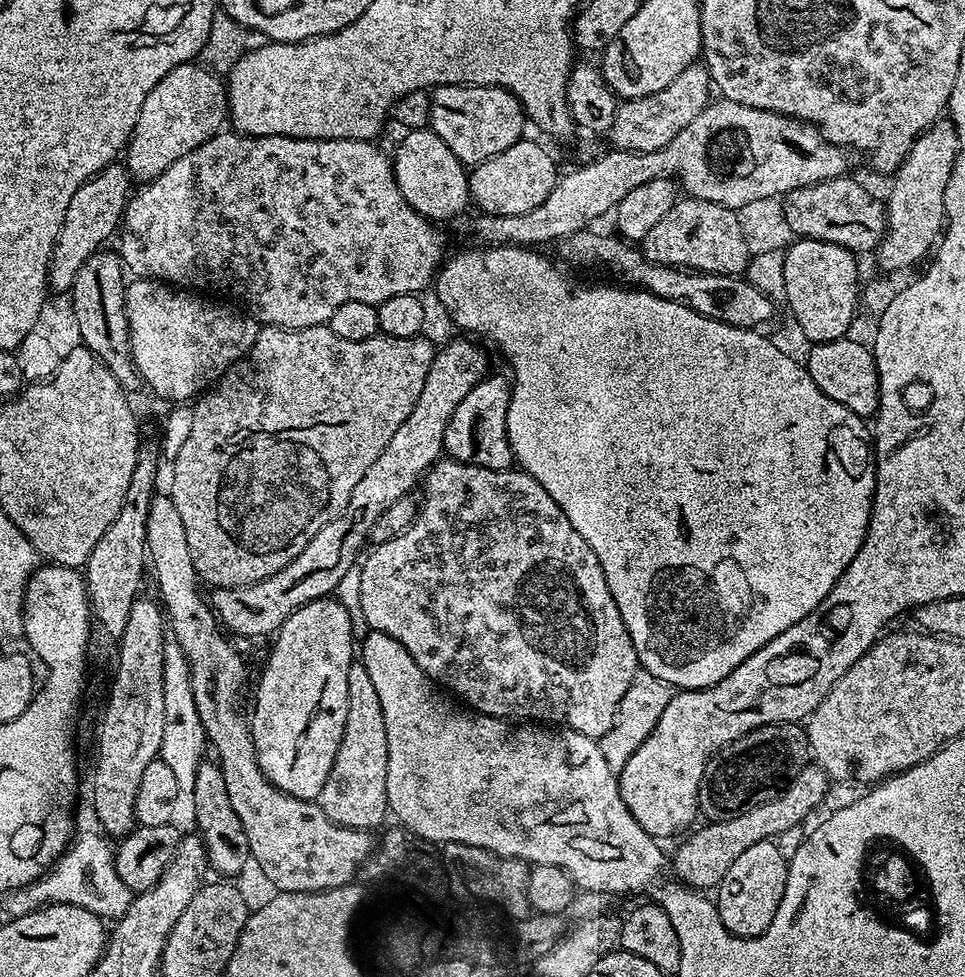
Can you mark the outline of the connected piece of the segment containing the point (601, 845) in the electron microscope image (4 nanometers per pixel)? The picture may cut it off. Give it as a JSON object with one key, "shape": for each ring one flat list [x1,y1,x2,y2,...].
{"shape":[[369,631,364,645,359,645,358,660,366,666,374,687,378,693,378,702,382,702,382,710,386,718,386,746,388,747,388,765,386,766,386,794,391,815,397,816,399,823,414,834,431,840,437,845,469,844,482,846,499,856,509,856,515,860,523,860,529,865,549,864,566,870,577,889,588,892,605,892,608,896,624,896,627,892,648,892,660,880,660,848,657,837,646,834,642,826,630,814,626,802,620,797,620,781,617,773,606,766,606,758,602,758,599,743,593,737,576,732,572,728,537,726,532,722,524,722,517,726,498,716,487,716,481,712,473,712,467,707,456,708,457,701,449,698,425,672,418,662,410,658,410,654,390,634]]}

